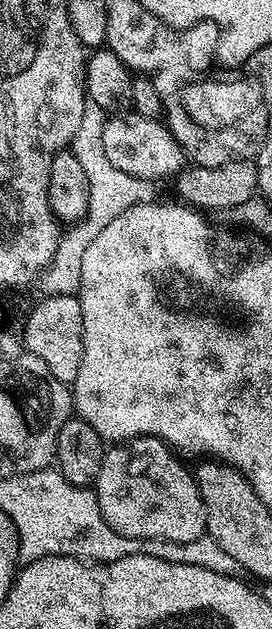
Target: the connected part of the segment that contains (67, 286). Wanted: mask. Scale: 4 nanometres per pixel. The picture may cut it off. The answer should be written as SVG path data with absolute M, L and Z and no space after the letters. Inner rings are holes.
M90 100L87 101L85 112L81 116L81 128L77 128L69 149L77 156L77 160L89 164L91 206L83 218L68 225L59 235L57 252L41 278L42 285L47 285L46 293L48 295L78 295L81 284L81 260L85 257L89 244L93 244L93 240L97 240L98 234L104 230L105 224L117 220L117 216L121 216L121 212L129 212L129 208L156 201L156 183L137 176L129 176L129 172L121 172L121 168L113 168L109 156L105 156L103 132L107 120L108 115L104 114L101 108L97 108L97 104L93 104Z

